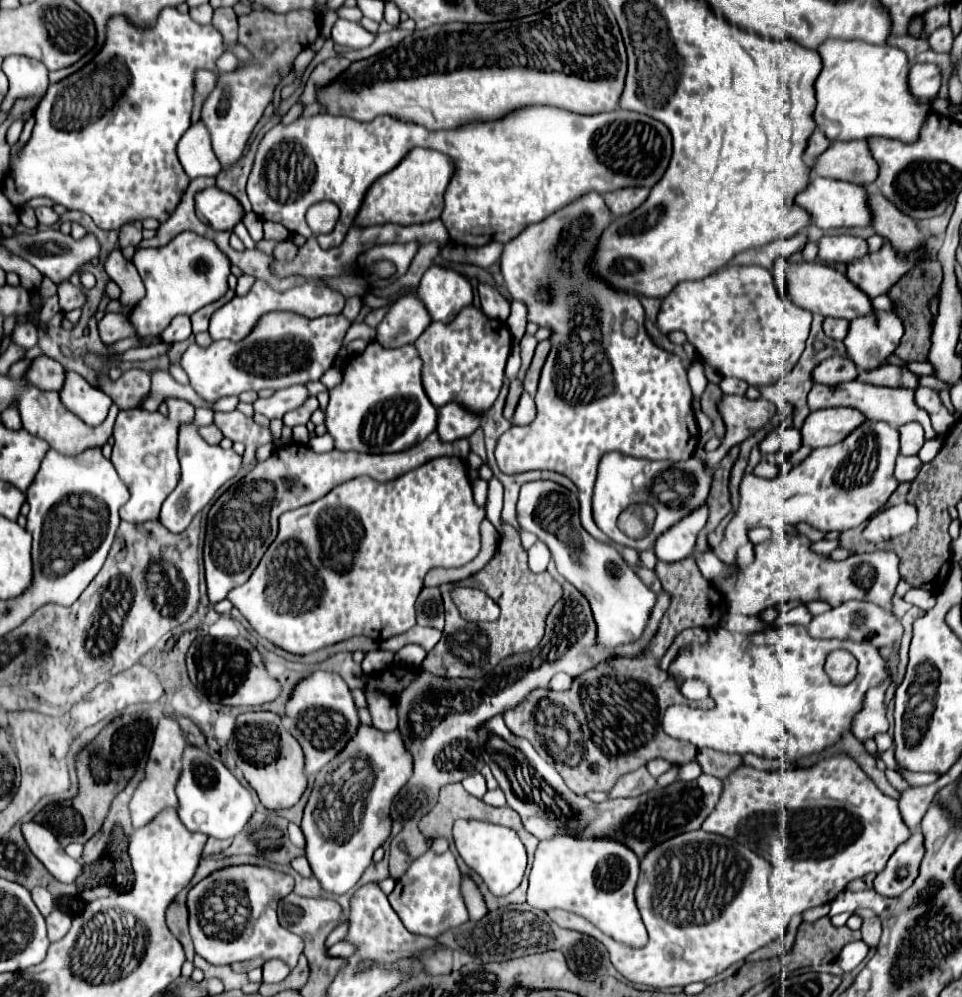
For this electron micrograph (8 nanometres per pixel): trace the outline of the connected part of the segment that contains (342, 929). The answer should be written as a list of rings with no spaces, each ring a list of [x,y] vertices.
[[[346,921],[342,925],[336,927],[328,936],[325,942],[325,947],[329,949],[331,946],[333,946],[333,944],[337,943],[339,940],[342,940],[348,932],[348,927],[349,921]]]

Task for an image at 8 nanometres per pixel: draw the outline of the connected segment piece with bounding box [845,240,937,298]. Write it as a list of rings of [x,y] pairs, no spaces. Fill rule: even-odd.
[[[885,240],[877,252],[867,252],[847,264],[845,274],[859,290],[863,290],[869,298],[875,298],[879,294],[887,294],[887,290],[923,258],[937,258],[937,250],[927,244],[909,254],[899,254],[899,250]]]

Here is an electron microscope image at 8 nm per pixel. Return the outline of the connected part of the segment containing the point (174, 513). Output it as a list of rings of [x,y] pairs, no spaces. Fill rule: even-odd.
[[[197,408],[195,424],[181,428],[181,434],[179,434],[181,482],[173,490],[173,494],[169,494],[169,498],[163,502],[163,508],[159,514],[159,522],[171,532],[183,532],[189,526],[191,518],[207,506],[207,502],[215,496],[215,492],[241,470],[243,458],[239,454],[235,454],[233,450],[223,450],[221,446],[211,446],[197,434],[195,426],[211,424],[211,422],[213,422],[213,412],[207,408]]]

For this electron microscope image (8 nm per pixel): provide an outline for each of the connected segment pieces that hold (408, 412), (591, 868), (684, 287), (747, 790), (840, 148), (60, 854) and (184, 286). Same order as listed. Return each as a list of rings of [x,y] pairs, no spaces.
[[[371,342],[363,354],[349,360],[343,382],[329,396],[325,424],[335,438],[335,448],[343,452],[401,452],[425,440],[437,428],[437,408],[421,386],[421,360],[413,344],[389,350]]]
[[[555,834],[549,840],[541,840],[535,850],[527,904],[539,910],[569,910],[587,918],[613,940],[631,948],[641,948],[647,944],[647,930],[633,896],[637,876],[639,858],[625,844],[613,838],[577,838],[571,834]]]
[[[727,266],[699,282],[681,282],[675,286],[661,302],[657,328],[663,334],[673,330],[685,332],[701,360],[715,368],[717,374],[745,380],[749,386],[769,386],[779,382],[797,364],[809,336],[811,320],[813,314],[809,310],[795,306],[789,298],[779,298],[771,270],[759,266]]]
[[[845,752],[833,754],[813,766],[781,768],[773,772],[755,770],[741,764],[723,778],[721,798],[701,828],[733,838],[735,842],[741,842],[751,850],[753,846],[759,846],[759,850],[763,846],[765,850],[765,828],[779,828],[789,860],[781,868],[781,860],[777,860],[775,856],[767,856],[767,860],[771,860],[773,864],[769,886],[773,900],[781,906],[791,906],[791,910],[795,912],[805,912],[807,908],[829,904],[837,894],[845,890],[851,880],[861,878],[869,872],[881,872],[895,848],[909,836],[909,828],[899,814],[897,800],[885,796],[861,770],[861,766]]]
[[[865,140],[851,142],[831,142],[831,146],[821,152],[813,164],[817,176],[827,176],[835,180],[847,180],[859,186],[873,184],[877,166],[867,152]]]
[[[27,822],[21,824],[23,838],[29,846],[29,850],[39,858],[39,862],[59,880],[59,882],[75,882],[81,874],[81,864],[73,858],[69,858],[63,848],[59,846],[57,838],[51,834],[51,830],[45,828],[45,824]]]
[[[183,232],[161,248],[137,250],[133,264],[147,288],[145,298],[129,316],[139,336],[157,336],[177,314],[191,316],[199,308],[219,300],[227,292],[227,276],[231,274],[229,258],[223,256],[215,242],[195,232]]]

